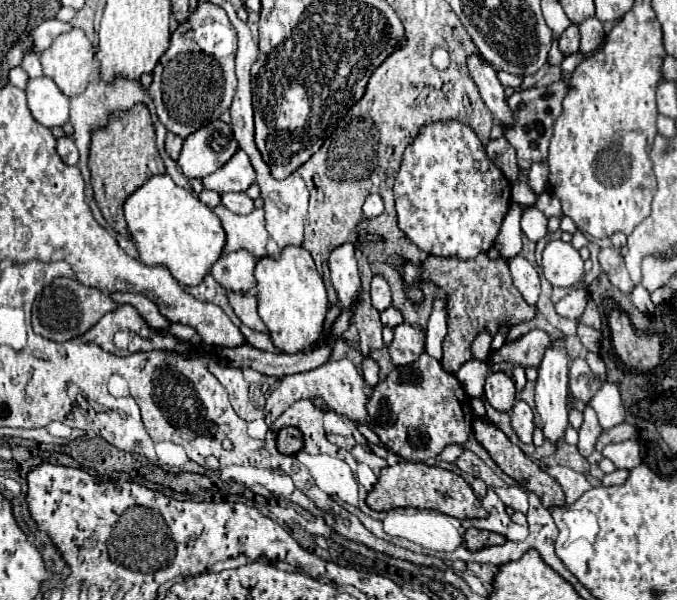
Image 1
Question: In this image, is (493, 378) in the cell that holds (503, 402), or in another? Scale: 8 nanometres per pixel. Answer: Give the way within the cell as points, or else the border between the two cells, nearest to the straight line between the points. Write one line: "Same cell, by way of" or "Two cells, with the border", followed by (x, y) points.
Same cell, by way of (505, 388)

